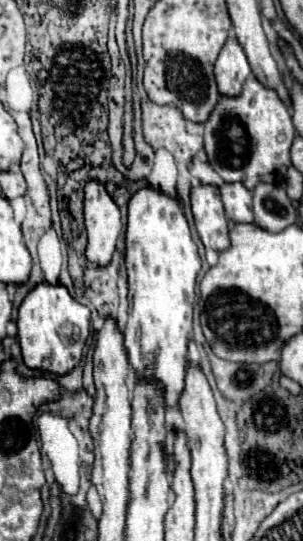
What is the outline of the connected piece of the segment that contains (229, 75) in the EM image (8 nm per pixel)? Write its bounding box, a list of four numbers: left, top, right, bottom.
[215,36,251,96]

